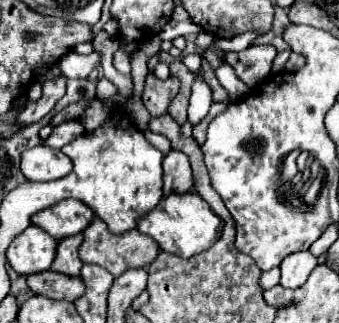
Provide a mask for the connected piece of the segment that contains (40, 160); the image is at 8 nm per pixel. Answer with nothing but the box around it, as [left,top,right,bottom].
[20,144,72,182]

